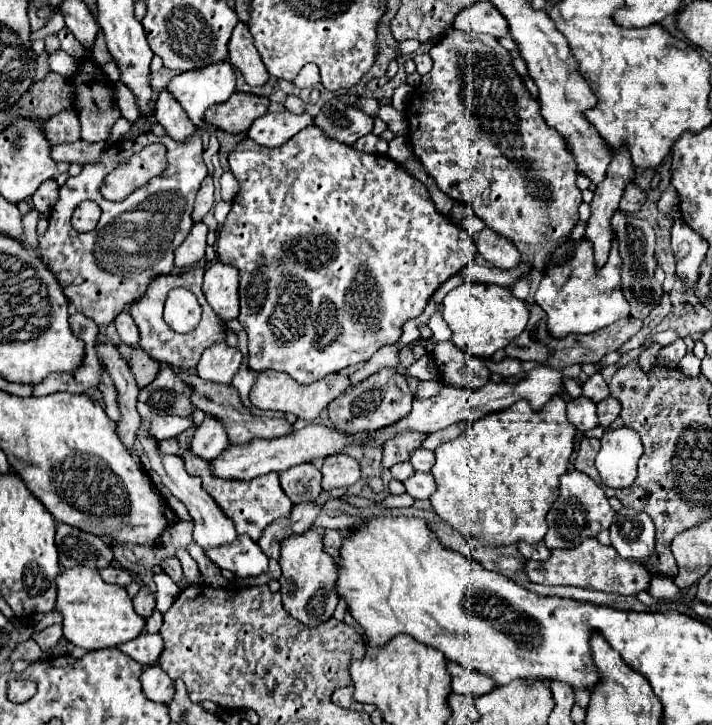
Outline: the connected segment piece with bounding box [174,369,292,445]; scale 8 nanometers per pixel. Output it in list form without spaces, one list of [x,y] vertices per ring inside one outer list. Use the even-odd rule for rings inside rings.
[[[174,369],[176,375],[186,383],[190,385],[192,389],[192,405],[202,409],[206,415],[210,417],[216,417],[218,421],[222,421],[226,433],[228,433],[228,439],[230,443],[234,445],[242,445],[242,443],[250,443],[252,439],[256,437],[262,437],[262,439],[272,439],[272,437],[282,437],[282,435],[288,435],[292,433],[292,425],[286,421],[286,419],[274,419],[274,417],[254,417],[242,403],[240,403],[240,397],[236,393],[236,389],[232,385],[218,385],[218,383],[210,383],[210,381],[204,381],[200,379],[196,373],[186,373],[182,369]]]

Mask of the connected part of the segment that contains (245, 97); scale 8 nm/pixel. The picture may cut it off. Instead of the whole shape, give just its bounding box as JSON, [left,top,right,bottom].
[206,93,268,133]

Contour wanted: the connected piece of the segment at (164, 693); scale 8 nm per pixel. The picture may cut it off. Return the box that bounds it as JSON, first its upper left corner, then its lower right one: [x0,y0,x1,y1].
[140,665,174,705]

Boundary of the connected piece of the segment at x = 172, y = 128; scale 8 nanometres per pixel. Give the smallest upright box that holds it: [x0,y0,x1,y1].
[156,89,196,141]

